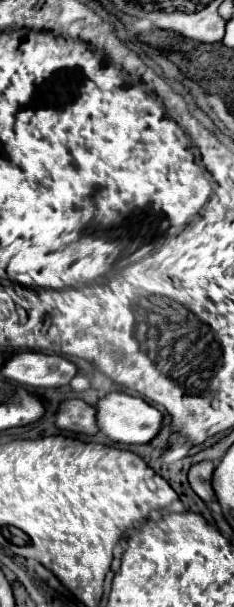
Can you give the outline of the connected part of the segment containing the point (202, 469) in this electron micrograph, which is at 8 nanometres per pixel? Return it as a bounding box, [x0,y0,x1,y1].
[189,461,215,501]

